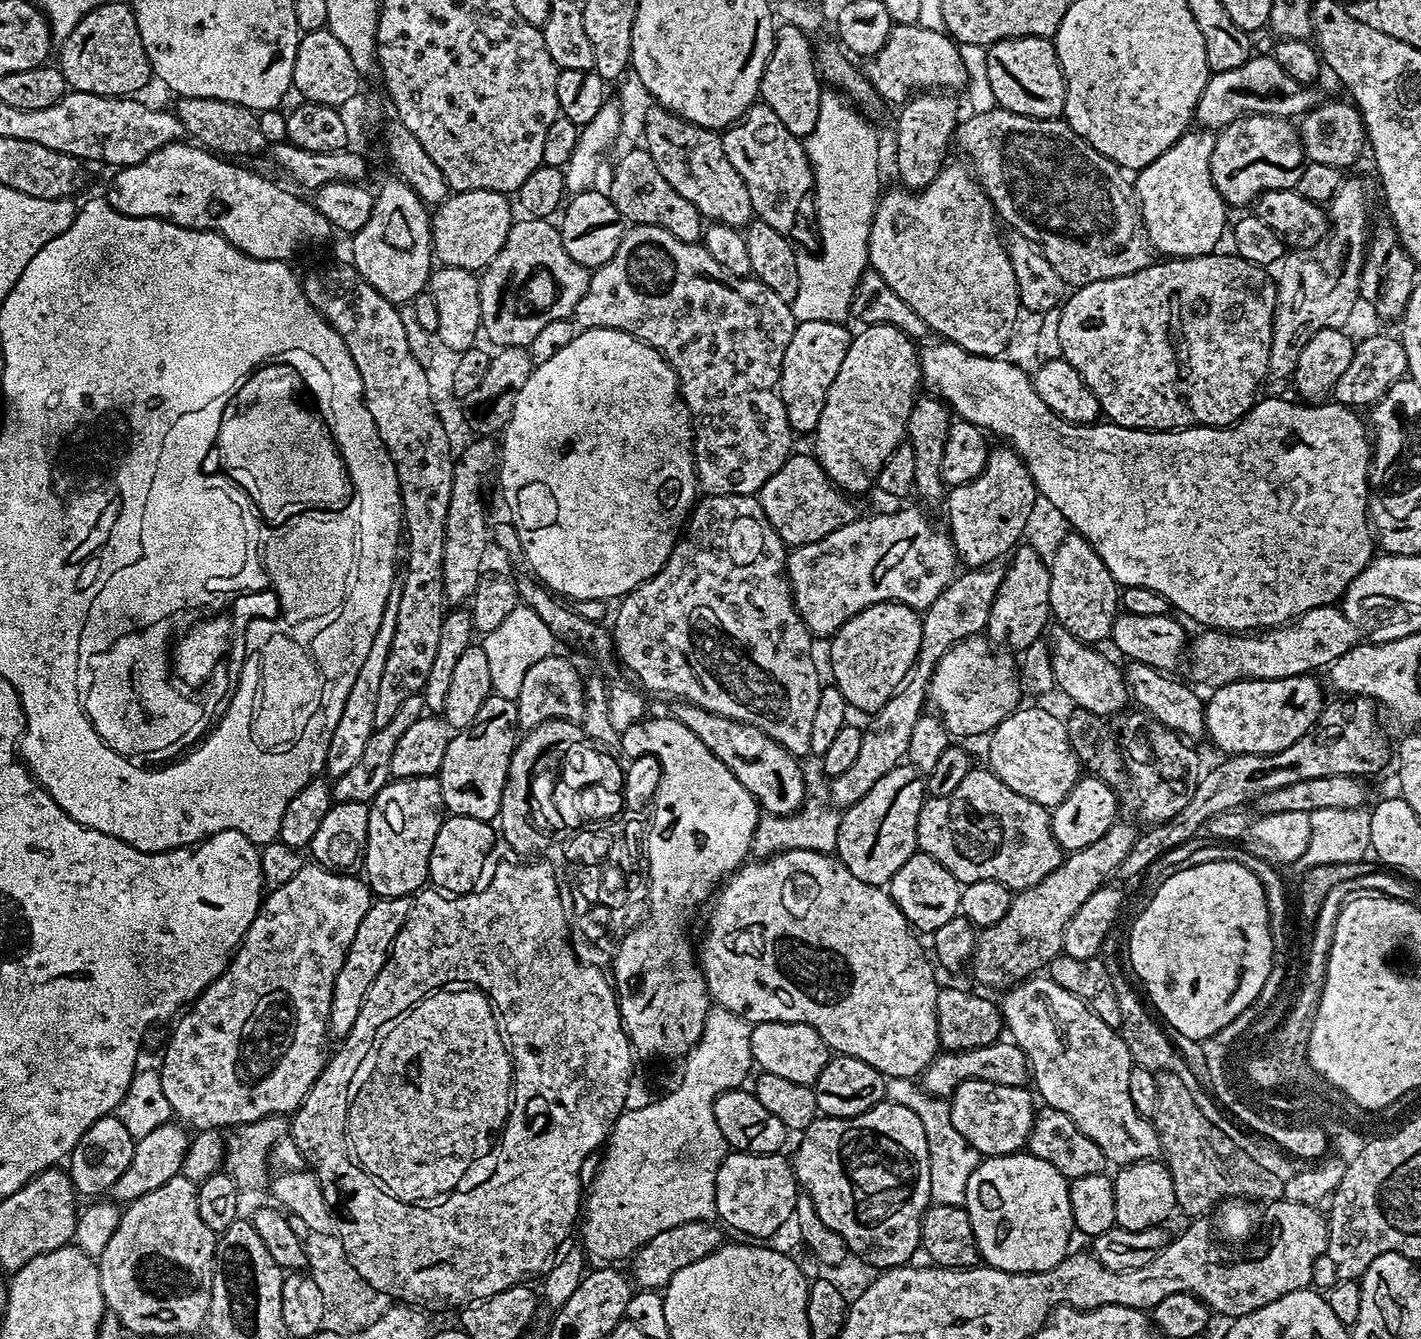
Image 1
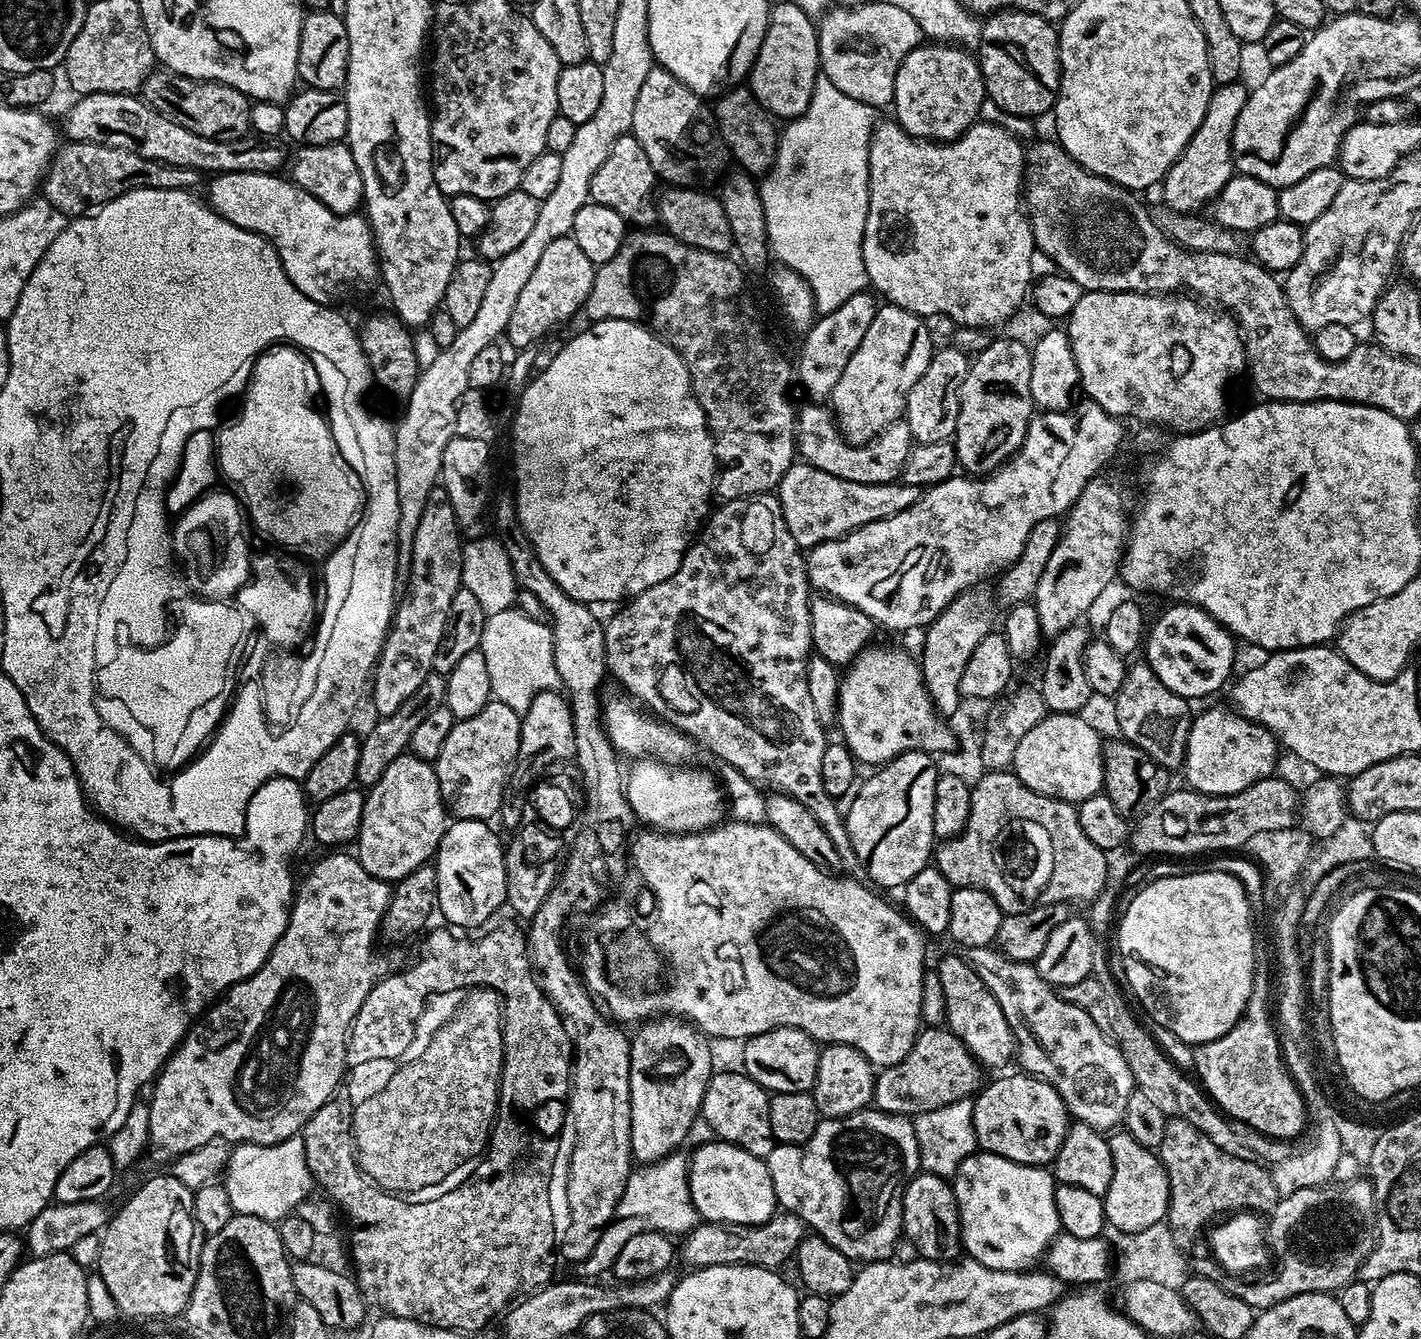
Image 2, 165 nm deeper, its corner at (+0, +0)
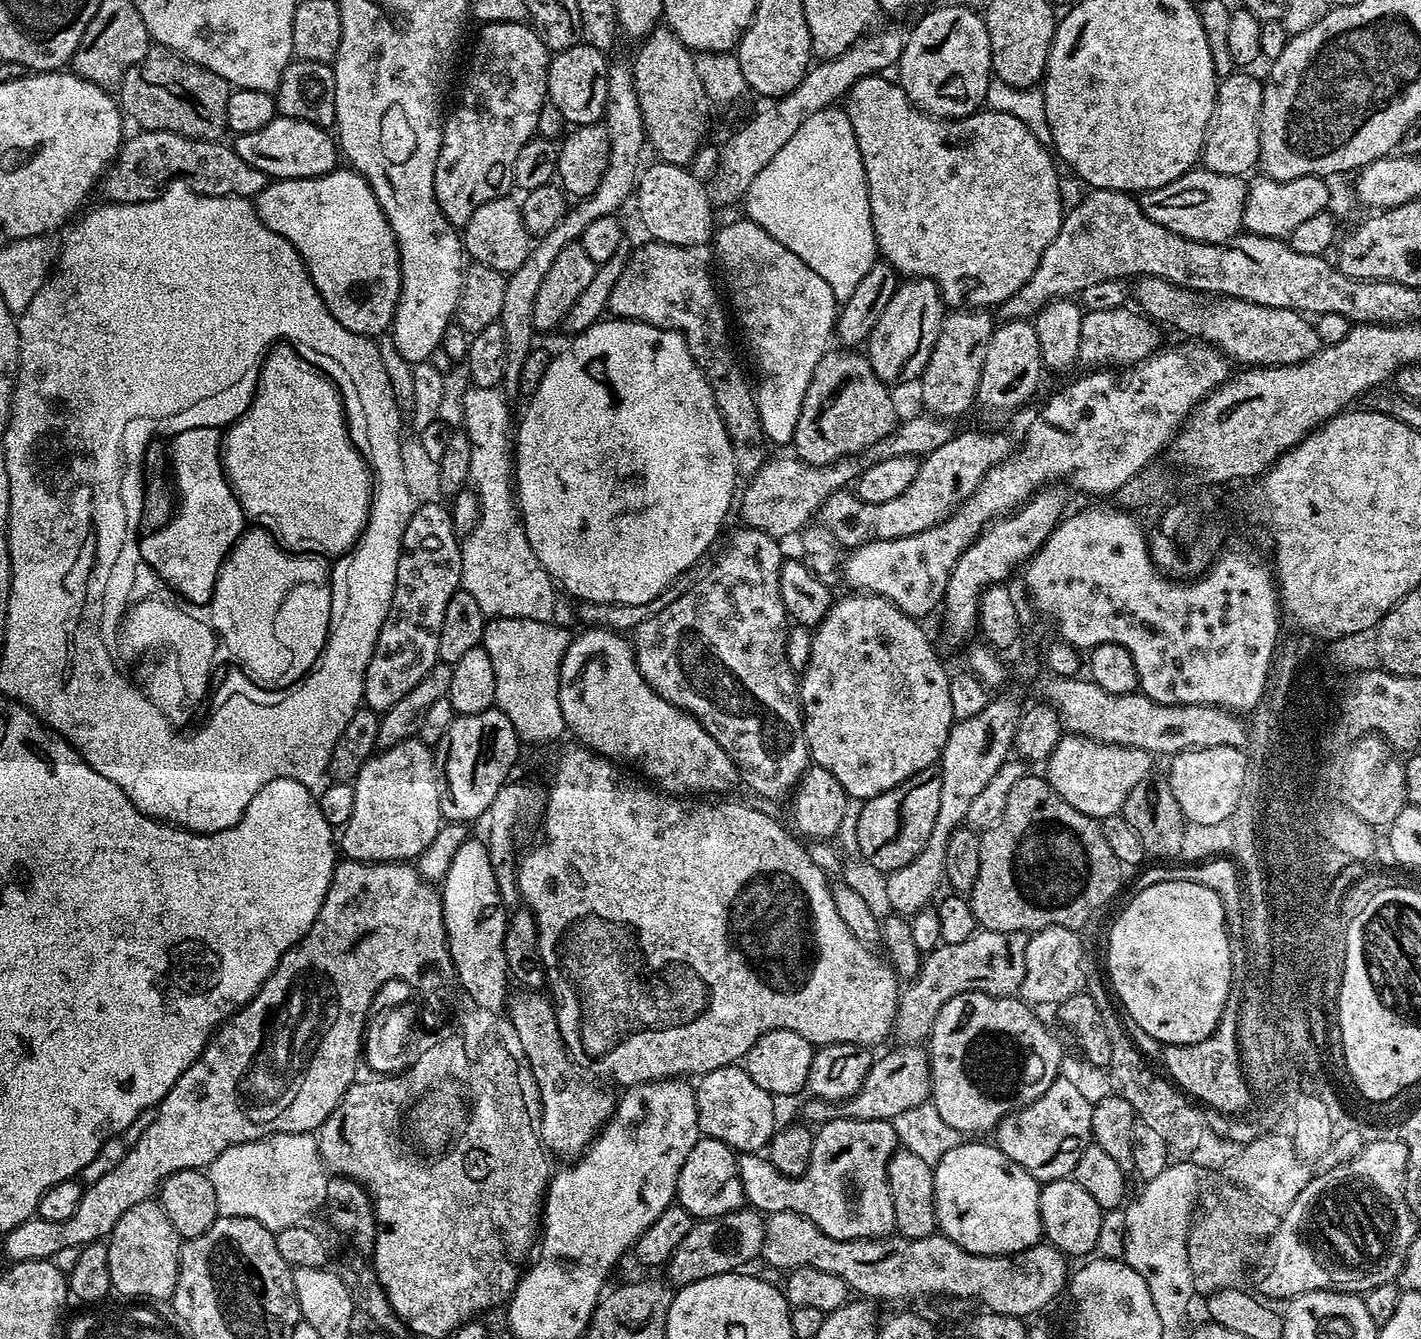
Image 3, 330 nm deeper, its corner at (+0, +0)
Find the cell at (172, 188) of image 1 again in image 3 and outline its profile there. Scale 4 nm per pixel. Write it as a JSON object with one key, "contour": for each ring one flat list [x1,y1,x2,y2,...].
{"contour":[[340,166,335,172,305,180,273,179,254,197,254,203,260,221,298,250,318,294,342,326,369,338,380,338,391,329,400,297,400,255,390,222,359,172]]}

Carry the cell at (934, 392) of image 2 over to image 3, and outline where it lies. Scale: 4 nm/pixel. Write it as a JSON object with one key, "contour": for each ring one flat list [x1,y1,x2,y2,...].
{"contour":[[956,310,945,315,943,324,940,325,940,333,936,339,934,350,930,354,930,362,920,375,918,387,920,387,920,400,924,403,923,411,941,420,955,421,971,404,977,403,976,391,978,382,982,378,982,366,986,362,986,350,990,346,990,338,994,331,994,320,984,310]]}

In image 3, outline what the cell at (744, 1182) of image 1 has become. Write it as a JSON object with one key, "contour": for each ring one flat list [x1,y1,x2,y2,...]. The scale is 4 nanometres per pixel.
{"contour":[[701,1138,680,1168,675,1199,679,1207,685,1208,694,1218,725,1216,745,1207,737,1153,722,1142]]}

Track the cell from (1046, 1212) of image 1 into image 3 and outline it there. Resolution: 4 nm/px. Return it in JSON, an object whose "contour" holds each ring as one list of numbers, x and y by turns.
{"contour":[[962,1142,954,1146,933,1167,934,1206,939,1231,958,1246,979,1256,1008,1256,1011,1252,1021,1252,1034,1246,1041,1239,1040,1190,1041,1181,1036,1180,1022,1166,1018,1166,995,1143,968,1144]]}

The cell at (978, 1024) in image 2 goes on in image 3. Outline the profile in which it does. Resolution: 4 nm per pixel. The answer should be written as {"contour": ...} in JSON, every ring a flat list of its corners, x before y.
{"contour":[[963,992,950,998,937,1014,932,1023,932,1035,926,1041,928,1061,932,1067,930,1102,938,1114,942,1114,946,1126,954,1126,954,1130,962,1134,991,1133,1010,1113,1042,1098,1042,1094,1046,1094,1061,1075,1060,1063,1064,1060,1064,1052,1055,1034,1038,1017,1032,1016,1031,1007,1019,1007,1015,1008,1012,1002,999,996]]}

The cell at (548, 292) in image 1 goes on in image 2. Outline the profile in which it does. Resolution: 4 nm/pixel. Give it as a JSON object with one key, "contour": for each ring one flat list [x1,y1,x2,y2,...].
{"contour":[[571,235,550,242,550,246,542,250,542,258,538,258,538,264,527,279,522,294,518,294,518,302,514,302,506,333,506,340,513,344,513,349,519,350,543,341,551,333,548,332,551,328,566,323,579,308,581,311,588,303,596,270,597,265,582,254,578,242,574,242]]}

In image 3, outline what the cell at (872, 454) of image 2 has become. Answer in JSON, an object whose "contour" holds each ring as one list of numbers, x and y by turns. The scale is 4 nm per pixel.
{"contour":[[829,350,814,366,814,374,810,378,810,386,806,386,806,398,802,398,802,410,798,414,798,426,794,430,794,438,791,447,795,455,806,463,814,466,826,466,827,464,837,464,839,460,844,460,848,456,856,456,859,452,864,452,874,442,878,442,895,430,898,417,896,417,896,404,892,401,889,385,874,374,870,366,867,355,856,350]]}

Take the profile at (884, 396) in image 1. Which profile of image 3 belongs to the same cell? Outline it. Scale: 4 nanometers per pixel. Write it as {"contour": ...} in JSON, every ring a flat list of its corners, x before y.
{"contour":[[919,278,905,279,897,287,894,298,890,298,890,306,886,306,882,318,878,318,878,326,874,326,866,341,866,355,874,374,878,374,878,378,889,386,895,385,895,380,900,384,907,380,919,381,930,362,930,354,945,315,946,305,940,299,935,282]]}

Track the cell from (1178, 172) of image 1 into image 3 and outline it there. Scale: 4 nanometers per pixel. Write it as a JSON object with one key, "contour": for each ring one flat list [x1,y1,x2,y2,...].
{"contour":[[1234,70,1223,77,1216,86,1216,109,1208,134,1204,137,1203,167,1210,172,1227,176,1245,174,1260,162,1260,111,1264,101,1261,77,1251,76,1251,71]]}

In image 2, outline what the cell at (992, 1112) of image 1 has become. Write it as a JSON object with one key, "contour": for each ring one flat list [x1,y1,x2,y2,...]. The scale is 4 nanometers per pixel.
{"contour":[[1027,1074,1019,1075,1004,1076,993,1084,985,1083,976,1093,972,1100,972,1121,976,1143,983,1151,1006,1158,1010,1162,1037,1166,1051,1165,1070,1127,1068,1107,1062,1102,1058,1090,1054,1090,1054,1086,1050,1086,1045,1080]]}

